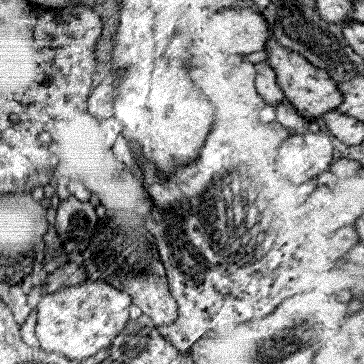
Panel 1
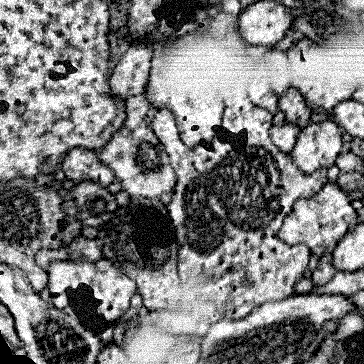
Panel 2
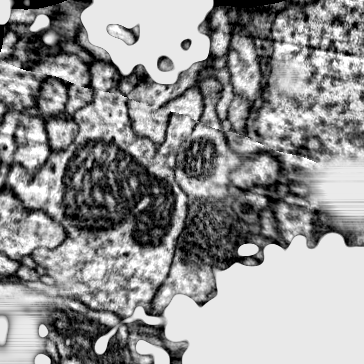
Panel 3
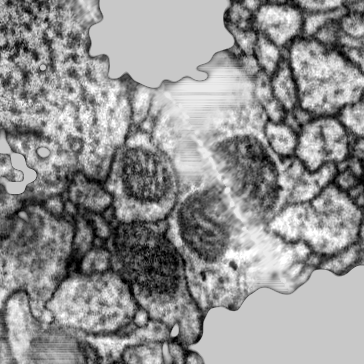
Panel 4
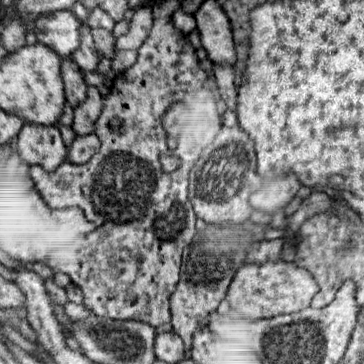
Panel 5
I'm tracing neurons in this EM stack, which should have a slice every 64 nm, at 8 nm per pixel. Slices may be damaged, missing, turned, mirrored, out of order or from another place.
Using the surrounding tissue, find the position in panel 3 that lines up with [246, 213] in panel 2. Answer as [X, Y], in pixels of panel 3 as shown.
[108, 214]

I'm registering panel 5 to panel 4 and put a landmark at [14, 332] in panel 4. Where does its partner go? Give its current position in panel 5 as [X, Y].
[348, 317]

